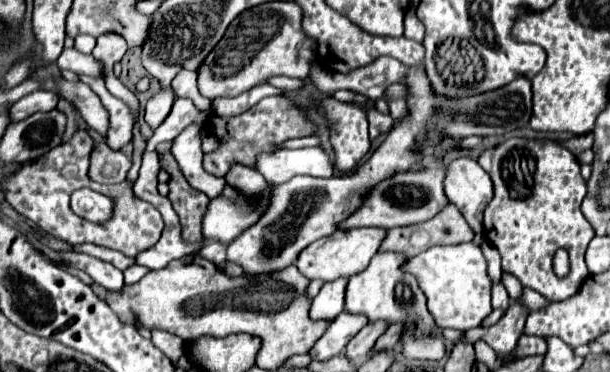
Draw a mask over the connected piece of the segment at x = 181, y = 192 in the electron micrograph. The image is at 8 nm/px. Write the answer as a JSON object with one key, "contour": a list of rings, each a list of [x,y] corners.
{"contour":[[[171,152],[163,154],[163,168],[171,174],[169,182],[169,200],[173,204],[173,210],[177,212],[181,220],[181,234],[185,242],[199,244],[203,240],[201,236],[201,216],[203,208],[207,206],[207,196],[195,188],[189,186],[185,176],[179,172],[175,158]]]}

